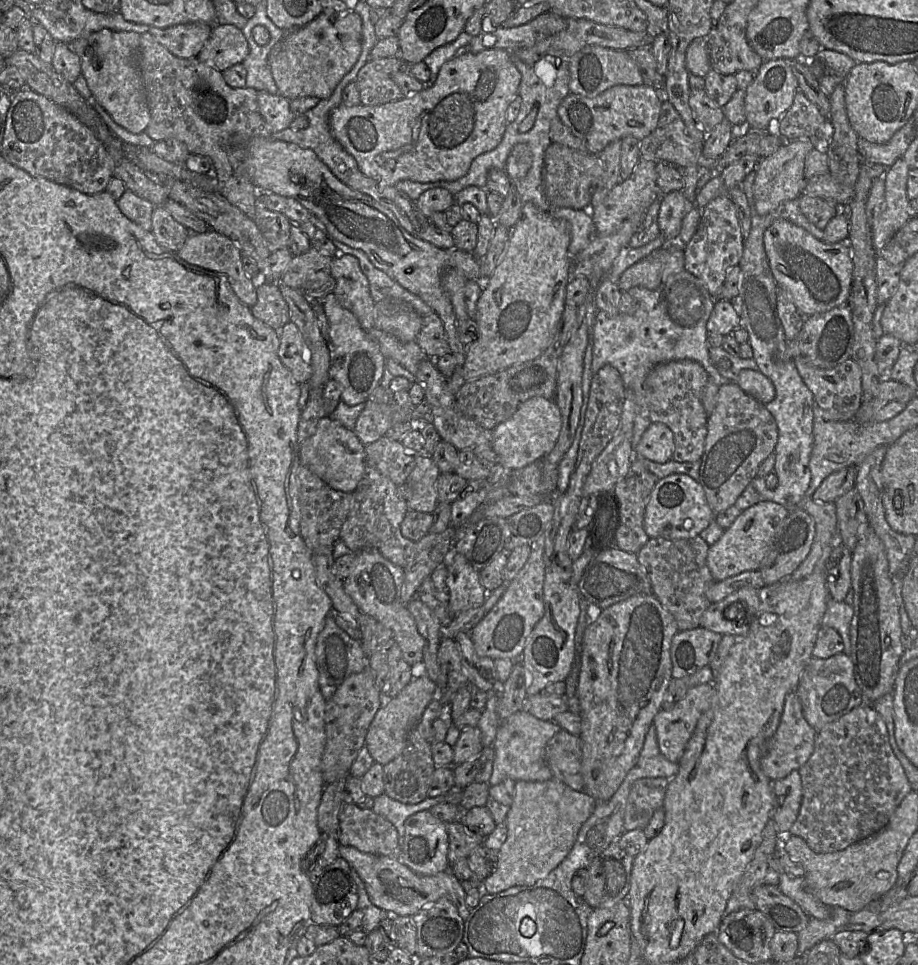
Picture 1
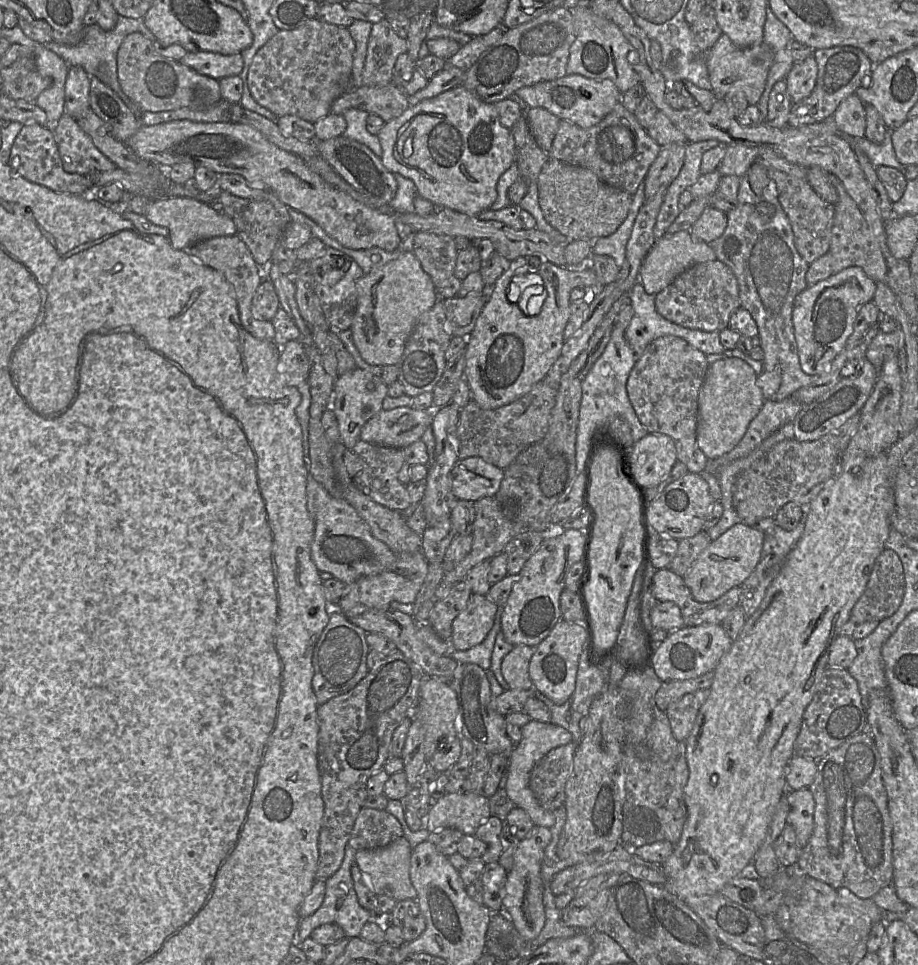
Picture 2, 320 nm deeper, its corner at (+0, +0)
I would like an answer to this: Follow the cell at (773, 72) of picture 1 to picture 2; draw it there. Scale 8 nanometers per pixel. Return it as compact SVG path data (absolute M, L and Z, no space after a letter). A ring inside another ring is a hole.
M810 55L803 62L794 63L784 79L787 92L793 103L808 97L816 84L818 65L814 56Z

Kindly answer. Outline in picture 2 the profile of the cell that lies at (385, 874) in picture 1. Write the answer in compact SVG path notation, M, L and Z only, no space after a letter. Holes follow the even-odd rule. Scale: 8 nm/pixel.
M403 836L389 845L376 848L358 850L355 853L355 864L366 876L367 886L377 895L386 895L397 901L416 900L417 892L410 879L412 848Z

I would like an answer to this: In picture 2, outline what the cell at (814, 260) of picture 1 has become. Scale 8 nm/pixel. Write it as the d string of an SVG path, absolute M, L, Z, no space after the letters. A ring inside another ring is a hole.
M848 267L813 286L806 287L794 301L792 322L802 371L819 376L846 346L862 305L872 302L876 283L862 268Z

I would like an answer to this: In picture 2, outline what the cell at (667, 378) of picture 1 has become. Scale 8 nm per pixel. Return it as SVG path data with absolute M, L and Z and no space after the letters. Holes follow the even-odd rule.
M672 335L662 336L647 346L643 355L632 368L627 380L629 400L648 433L661 433L671 437L675 444L677 460L685 464L690 473L698 474L705 469L708 461L696 440L698 395L709 367L706 356L682 338Z

